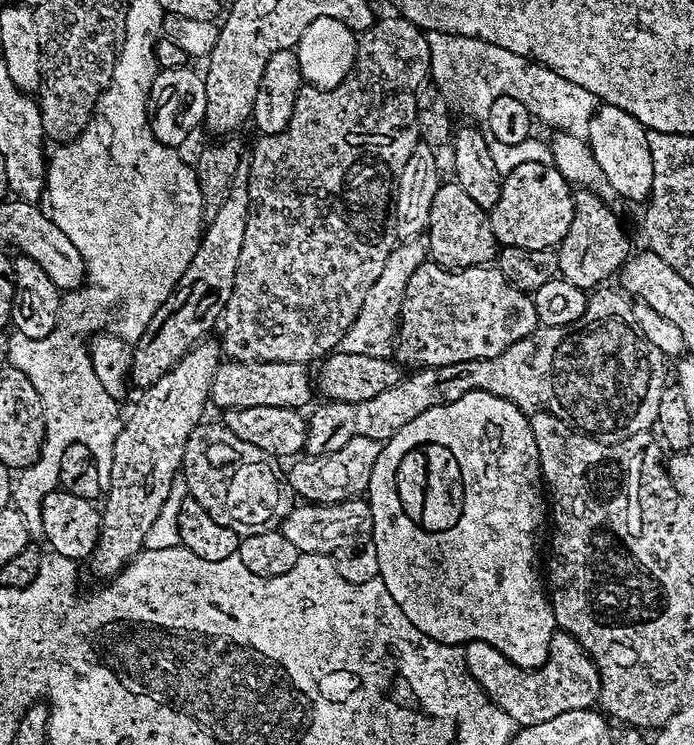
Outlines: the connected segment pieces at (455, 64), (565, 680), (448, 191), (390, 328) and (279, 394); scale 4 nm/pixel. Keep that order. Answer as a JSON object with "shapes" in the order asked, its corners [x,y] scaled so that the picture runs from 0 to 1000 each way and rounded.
{"shapes":[[[[617,43],[620,64],[620,107],[643,126],[647,140],[669,156],[702,157],[706,142],[725,129],[739,129],[748,134],[761,129],[790,129],[778,140],[775,153],[793,166],[807,166],[816,174],[841,174],[862,144],[856,130],[826,115],[798,94],[782,90],[755,75],[735,72],[723,62],[712,62],[699,54],[661,48],[647,43]]],[[[807,846],[795,855],[795,871],[790,875],[787,901],[771,913],[771,906],[736,891],[722,875],[697,862],[677,862],[666,870],[666,897],[680,906],[679,917],[726,956],[739,973],[759,974],[775,969],[793,969],[804,958],[821,953],[853,950],[865,933],[865,911],[853,886],[820,848]]],[[[656,244],[635,246],[634,263],[651,264],[641,274],[638,270],[633,275],[631,289],[624,294],[615,313],[614,333],[621,348],[635,360],[647,362],[696,360],[707,356],[716,348],[718,329],[705,286],[695,277],[689,277],[689,271],[671,266],[671,260],[663,256],[661,247]]],[[[604,321],[589,322],[565,334],[556,357],[550,357],[550,368],[545,368],[545,379],[533,384],[533,395],[527,397],[506,447],[496,452],[494,471],[529,478],[559,478],[563,474],[565,455],[571,451],[571,428],[578,428],[588,380],[605,364],[612,349],[614,333]]],[[[323,486],[318,487],[317,495],[311,498],[311,506],[305,514],[305,530],[303,533],[307,544],[313,542],[317,550],[327,550],[330,548],[353,548],[354,545],[401,545],[402,548],[425,548],[428,550],[438,550],[438,546],[450,537],[450,521],[452,526],[452,515],[444,511],[439,490],[435,489],[412,489],[409,486],[389,486],[388,489],[347,489],[344,486]]]]}

